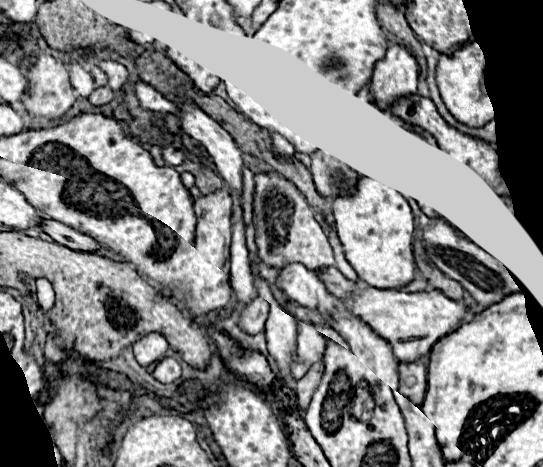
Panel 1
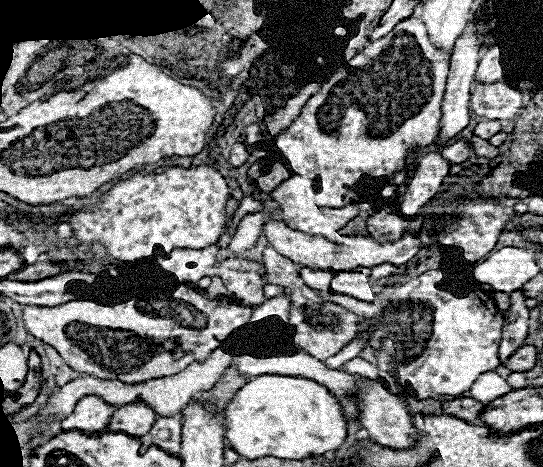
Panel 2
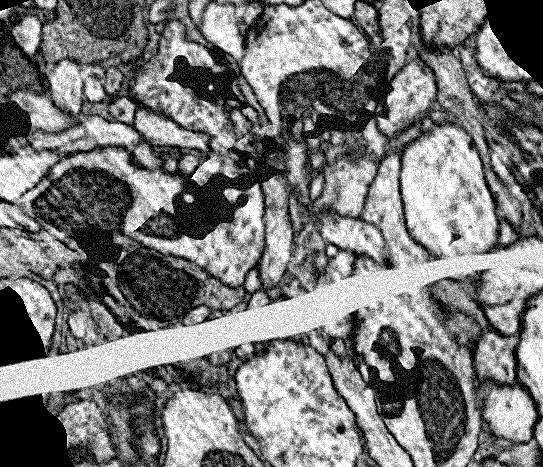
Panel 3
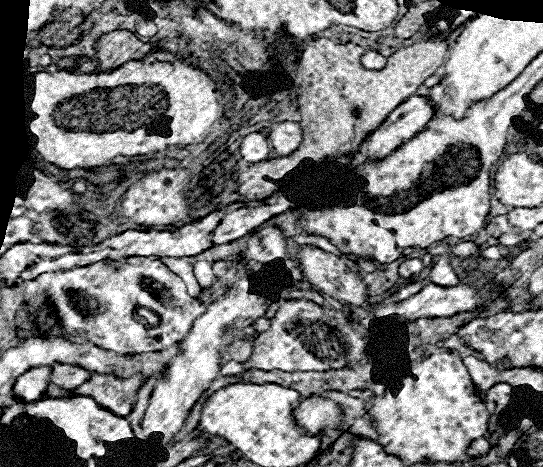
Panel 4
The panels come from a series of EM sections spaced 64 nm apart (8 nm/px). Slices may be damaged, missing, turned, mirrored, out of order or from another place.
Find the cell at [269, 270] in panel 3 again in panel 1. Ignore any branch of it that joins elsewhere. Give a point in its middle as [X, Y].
[212, 246]

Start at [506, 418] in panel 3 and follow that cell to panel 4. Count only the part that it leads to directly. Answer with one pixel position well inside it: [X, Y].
[30, 384]

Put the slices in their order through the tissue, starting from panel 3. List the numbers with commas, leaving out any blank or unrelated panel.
3, 2, 1, 4

